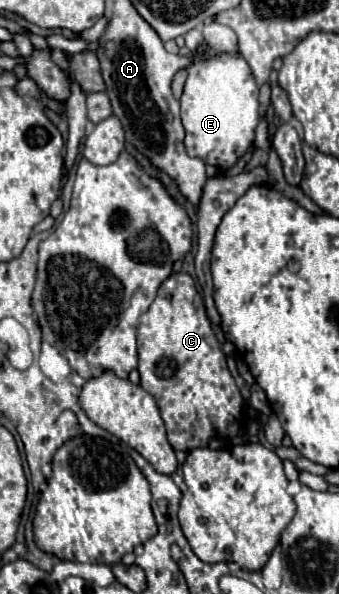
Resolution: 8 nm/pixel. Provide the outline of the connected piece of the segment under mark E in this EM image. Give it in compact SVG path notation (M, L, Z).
M240 51L194 61L188 67L188 79L180 97L180 117L186 131L184 147L188 155L220 171L234 167L254 143L254 131L260 121L258 107L258 85Z

